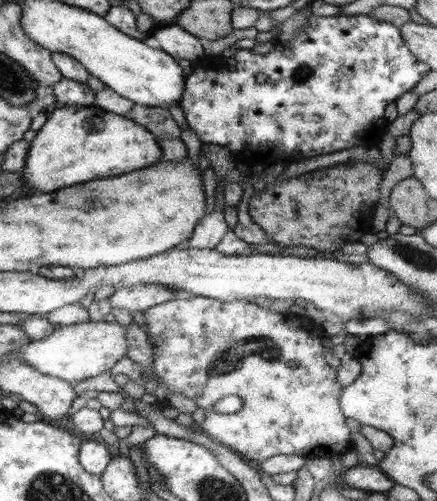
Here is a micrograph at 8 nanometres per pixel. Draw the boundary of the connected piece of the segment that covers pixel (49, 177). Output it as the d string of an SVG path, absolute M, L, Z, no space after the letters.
M95 106L51 107L48 119L30 141L20 174L30 190L53 192L95 178L122 175L157 164L162 150L156 136L124 115Z

